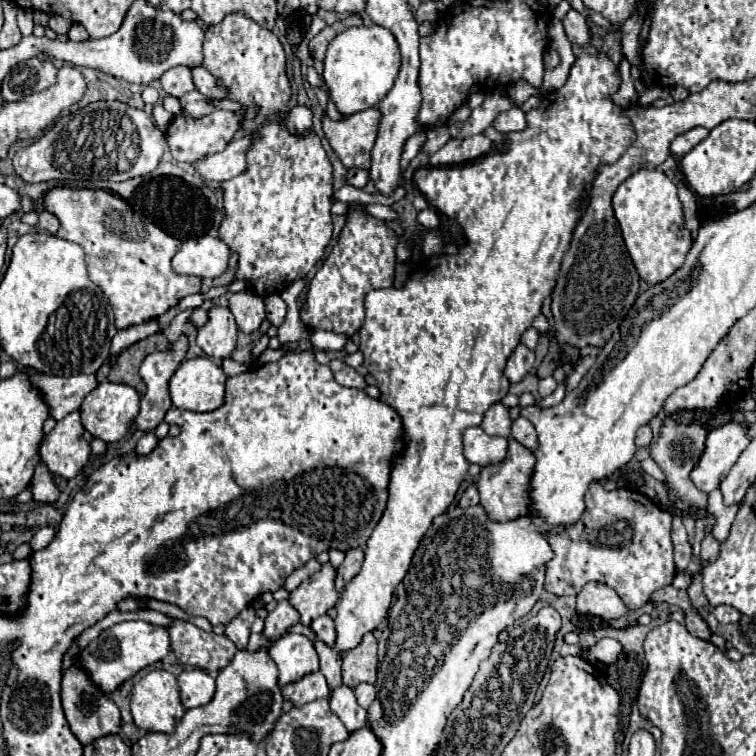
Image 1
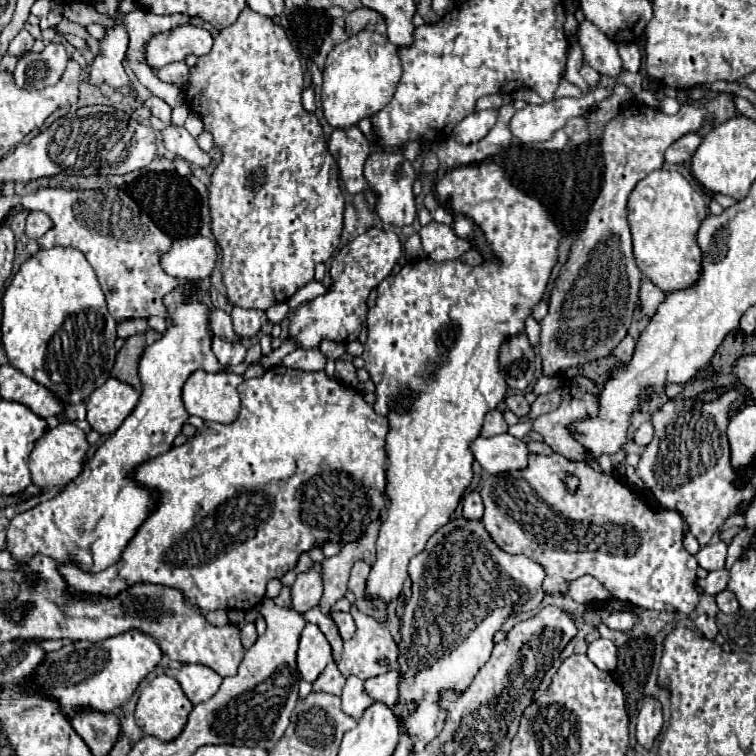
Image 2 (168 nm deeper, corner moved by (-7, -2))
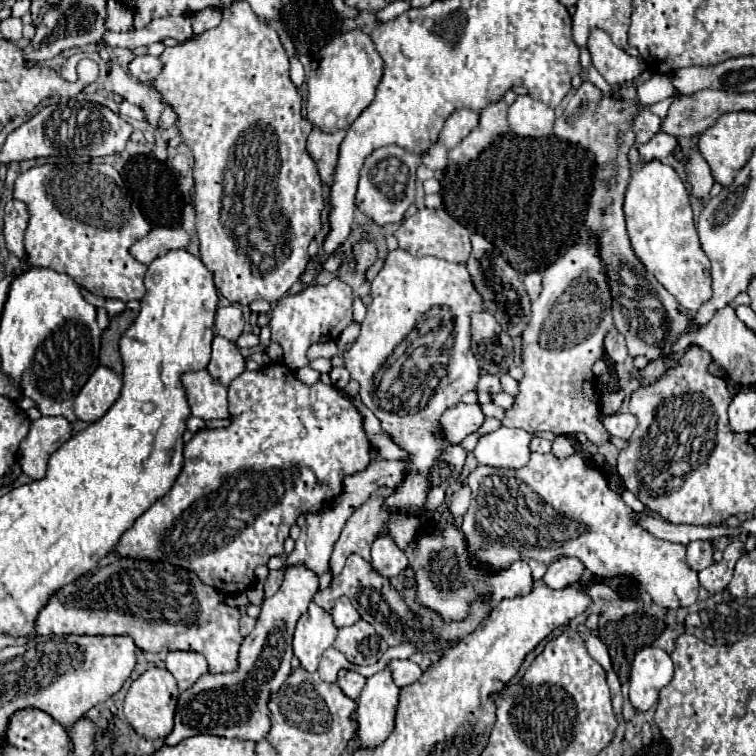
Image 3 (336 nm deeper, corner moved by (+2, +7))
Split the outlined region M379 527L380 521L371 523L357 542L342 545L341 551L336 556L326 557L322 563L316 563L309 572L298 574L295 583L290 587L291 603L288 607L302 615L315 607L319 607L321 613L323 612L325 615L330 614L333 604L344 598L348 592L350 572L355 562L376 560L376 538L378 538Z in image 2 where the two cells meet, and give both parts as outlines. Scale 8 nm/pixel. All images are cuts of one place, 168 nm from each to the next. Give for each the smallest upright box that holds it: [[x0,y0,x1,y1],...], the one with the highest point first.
[[318,521,380,614],[288,563,323,615]]

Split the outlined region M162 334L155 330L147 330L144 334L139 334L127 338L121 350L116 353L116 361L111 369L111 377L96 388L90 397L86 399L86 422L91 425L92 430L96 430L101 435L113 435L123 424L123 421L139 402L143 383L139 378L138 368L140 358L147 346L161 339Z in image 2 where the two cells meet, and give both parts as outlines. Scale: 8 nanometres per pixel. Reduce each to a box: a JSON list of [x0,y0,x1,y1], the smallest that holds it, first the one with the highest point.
[[111,329,161,393],[86,377,140,435]]

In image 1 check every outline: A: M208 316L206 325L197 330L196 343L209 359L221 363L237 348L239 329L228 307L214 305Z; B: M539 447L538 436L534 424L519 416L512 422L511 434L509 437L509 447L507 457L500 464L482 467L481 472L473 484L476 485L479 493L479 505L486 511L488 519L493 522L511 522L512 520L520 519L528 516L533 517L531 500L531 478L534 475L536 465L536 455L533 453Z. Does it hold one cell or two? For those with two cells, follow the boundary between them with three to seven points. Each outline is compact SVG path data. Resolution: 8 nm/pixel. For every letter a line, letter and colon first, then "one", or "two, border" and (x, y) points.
A: one
B: two, border (510, 437), (519, 441), (532, 452)

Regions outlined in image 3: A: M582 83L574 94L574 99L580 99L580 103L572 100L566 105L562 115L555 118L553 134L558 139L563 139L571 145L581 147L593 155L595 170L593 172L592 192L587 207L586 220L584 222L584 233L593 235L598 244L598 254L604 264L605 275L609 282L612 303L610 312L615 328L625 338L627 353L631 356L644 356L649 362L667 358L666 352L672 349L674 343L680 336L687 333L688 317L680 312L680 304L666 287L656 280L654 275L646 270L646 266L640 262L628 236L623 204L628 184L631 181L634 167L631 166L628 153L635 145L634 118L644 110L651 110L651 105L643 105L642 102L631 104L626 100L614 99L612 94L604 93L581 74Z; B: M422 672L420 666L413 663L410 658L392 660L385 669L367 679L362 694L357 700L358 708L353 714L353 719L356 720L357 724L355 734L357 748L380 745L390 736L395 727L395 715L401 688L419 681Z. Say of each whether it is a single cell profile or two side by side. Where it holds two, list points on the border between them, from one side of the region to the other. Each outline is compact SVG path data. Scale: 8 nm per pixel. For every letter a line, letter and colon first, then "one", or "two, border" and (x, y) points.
A: one
B: two, border (386, 667), (390, 670), (392, 680), (401, 687)

